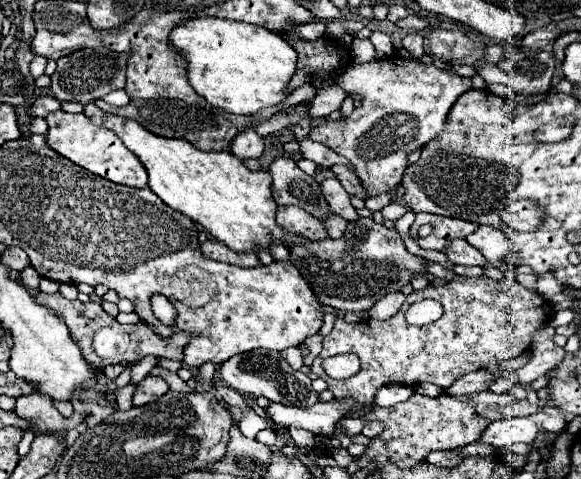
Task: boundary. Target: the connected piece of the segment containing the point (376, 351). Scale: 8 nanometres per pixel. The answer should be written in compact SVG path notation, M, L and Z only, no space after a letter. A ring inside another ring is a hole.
M458 278L454 282L448 284L440 284L436 288L426 286L420 292L412 292L406 302L402 304L400 312L396 316L392 316L390 320L362 320L362 322L354 322L348 324L342 318L338 318L334 322L334 328L328 336L324 336L322 340L322 352L318 354L318 358L314 360L314 364L310 366L310 370L314 374L318 374L322 380L326 380L328 388L334 392L334 398L354 398L358 404L352 408L352 412L358 412L362 408L374 406L374 394L378 388L386 386L386 384L406 384L406 386L418 386L422 382L432 382L440 388L448 388L456 378L474 372L474 370L482 370L482 368L490 368L494 370L496 364L504 362L504 360L512 360L518 358L520 354L524 354L526 350L530 350L532 346L532 338L534 332L542 326L546 326L550 322L552 316L552 306L548 300L544 300L540 294L524 288L518 280L490 280L490 278ZM424 298L434 298L442 304L444 314L440 320L426 324L426 326L410 326L404 318L406 310L414 304L420 302ZM338 352L354 352L360 358L360 372L348 380L334 380L330 378L324 370L322 370L322 360L328 356L336 356Z

